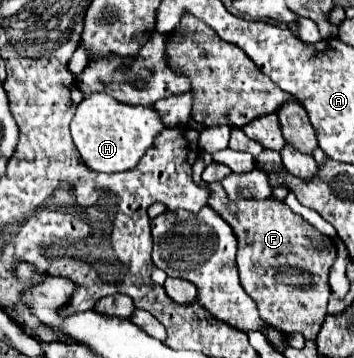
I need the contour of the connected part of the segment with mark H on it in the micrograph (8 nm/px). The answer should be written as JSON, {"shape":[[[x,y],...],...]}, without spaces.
{"shape":[[[90,93],[78,105],[70,129],[80,157],[90,169],[118,173],[134,169],[166,125],[152,105],[126,105],[108,93]]]}

